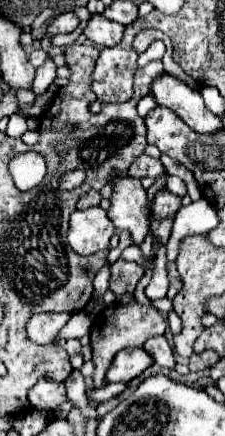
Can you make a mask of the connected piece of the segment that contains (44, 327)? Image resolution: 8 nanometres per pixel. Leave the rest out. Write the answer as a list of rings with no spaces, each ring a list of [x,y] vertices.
[[[38,313],[32,315],[28,321],[28,337],[34,343],[52,343],[54,337],[58,335],[58,331],[68,323],[70,313]]]

